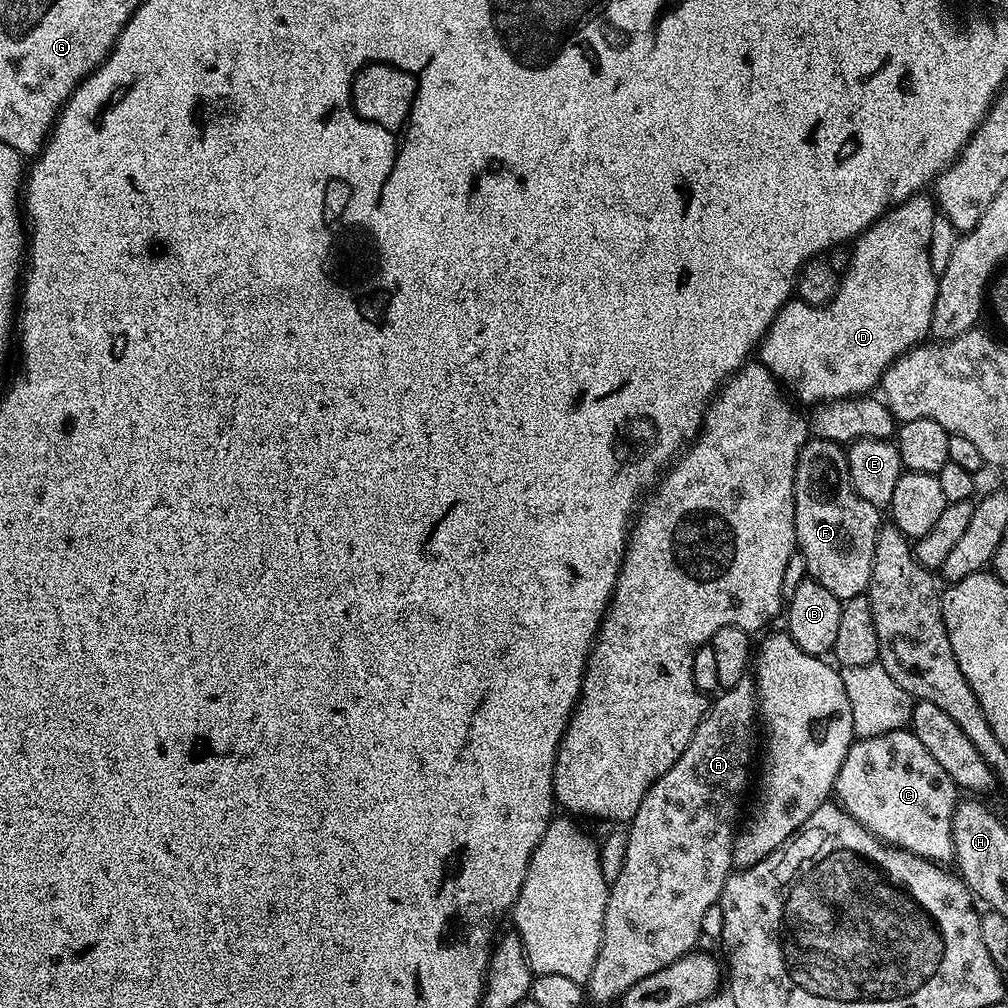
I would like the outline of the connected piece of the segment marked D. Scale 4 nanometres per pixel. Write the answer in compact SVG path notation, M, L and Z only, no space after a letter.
M917 194L914 196L911 196L908 200L901 200L899 203L897 203L895 206L888 209L887 212L884 213L883 216L879 216L879 218L872 223L866 231L861 232L859 236L856 237L854 243L851 245L852 248L852 265L849 266L848 269L845 270L845 272L842 272L842 275L839 277L838 280L838 287L836 289L836 296L834 299L831 300L828 304L808 304L805 300L799 299L799 298L792 298L789 299L788 303L784 305L783 308L781 308L780 313L774 317L772 320L772 324L768 327L768 331L765 332L763 340L760 341L758 345L758 360L759 363L764 364L767 366L767 368L776 375L777 380L783 382L789 389L790 387L793 388L794 391L796 391L795 399L799 401L801 400L804 404L812 404L811 406L819 405L821 402L827 402L830 400L846 400L849 398L855 398L861 394L868 394L871 393L873 390L872 387L879 385L881 383L882 377L884 375L884 372L886 369L896 361L897 358L899 358L900 355L903 354L903 352L908 352L912 348L915 348L917 344L921 343L931 333L932 330L932 315L934 314L934 302L936 301L936 282L938 279L938 272L937 269L932 269L932 256L930 253L928 253L928 247L932 244L932 223L935 222L937 216L938 220L938 208L937 205L934 203L933 197L928 194Z

